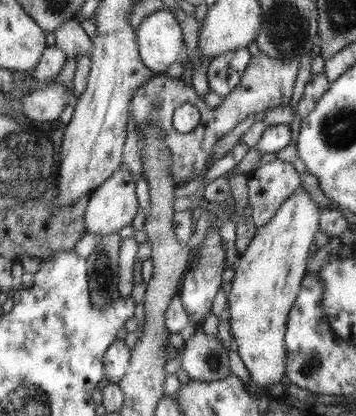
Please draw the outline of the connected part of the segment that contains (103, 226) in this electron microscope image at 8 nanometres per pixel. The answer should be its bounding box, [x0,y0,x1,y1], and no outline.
[84,170,137,234]

